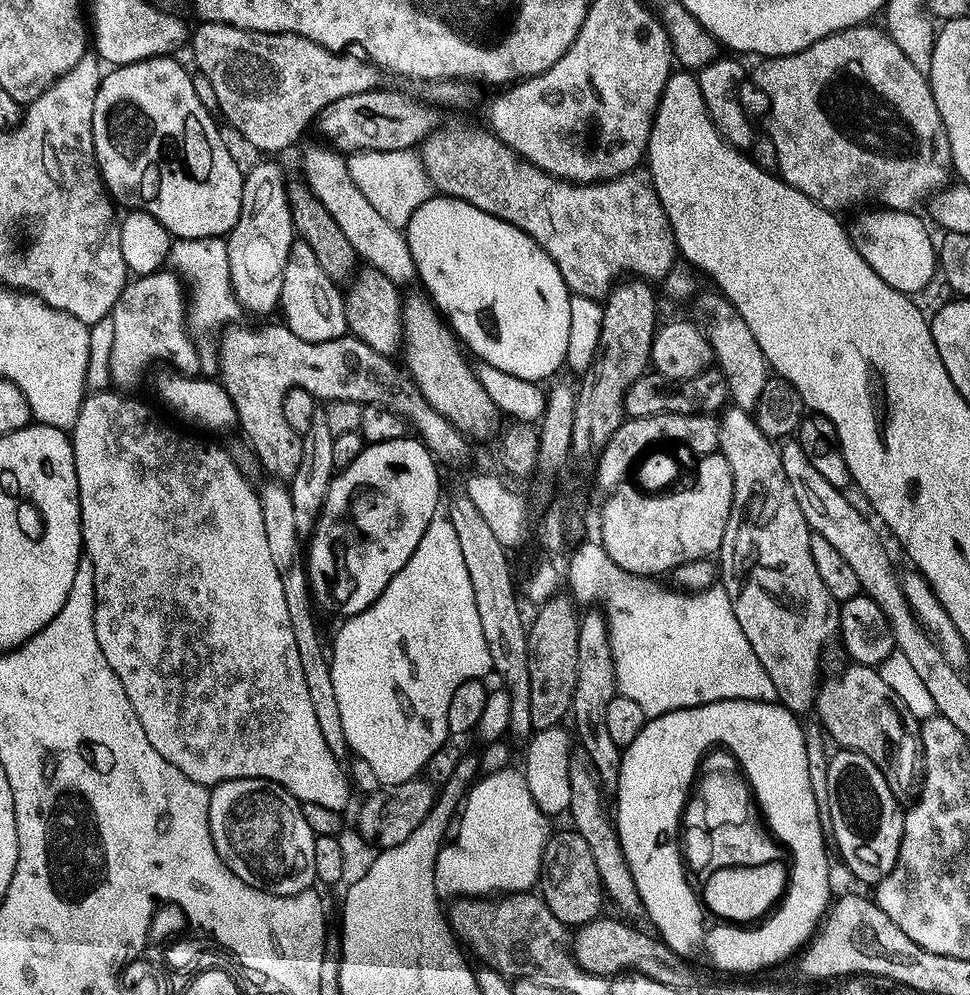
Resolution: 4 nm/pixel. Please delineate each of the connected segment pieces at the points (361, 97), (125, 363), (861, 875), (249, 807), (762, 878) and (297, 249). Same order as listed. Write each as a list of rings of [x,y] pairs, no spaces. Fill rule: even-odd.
[[[381,86],[362,94],[346,94],[346,98],[330,102],[330,106],[320,112],[318,125],[325,136],[323,139],[341,154],[412,150],[438,127],[433,105],[428,104],[423,104],[416,96],[391,92],[387,86]]]
[[[161,270],[129,279],[122,294],[118,294],[110,313],[112,349],[108,352],[108,372],[121,389],[128,390],[131,384],[138,383],[151,360],[169,360],[169,365],[181,374],[199,373],[200,356],[184,325],[186,288],[180,283],[177,273]]]
[[[837,751],[837,756],[828,764],[828,808],[826,804],[826,820],[830,825],[830,836],[836,839],[836,848],[844,859],[844,864],[864,884],[875,886],[894,870],[894,862],[900,853],[902,830],[904,829],[905,809],[901,801],[890,790],[886,778],[882,778],[882,770],[866,758],[861,752]]]
[[[238,778],[211,785],[208,829],[218,858],[242,882],[276,896],[293,896],[315,885],[318,838],[306,822],[301,801],[278,782]]]
[[[790,846],[786,848],[784,854],[778,854],[766,862],[758,862],[758,864],[722,864],[722,866],[710,866],[706,868],[704,876],[700,882],[694,882],[694,886],[690,888],[690,894],[700,910],[702,920],[706,922],[706,932],[712,932],[716,928],[728,928],[732,930],[732,922],[738,918],[752,918],[758,912],[762,912],[766,908],[766,904],[780,892],[780,886],[786,884],[790,876]]]
[[[293,239],[290,254],[286,258],[286,270],[282,274],[282,294],[280,295],[279,311],[284,311],[283,323],[298,338],[306,338],[306,342],[330,342],[334,338],[348,332],[348,319],[344,309],[344,295],[337,281],[331,280],[318,266],[318,258],[314,258],[314,250],[306,246],[302,239]]]

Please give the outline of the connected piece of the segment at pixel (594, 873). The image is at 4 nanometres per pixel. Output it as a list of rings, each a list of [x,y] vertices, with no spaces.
[[[573,828],[549,835],[540,863],[538,892],[560,922],[566,926],[583,926],[601,915],[603,884],[590,846]]]

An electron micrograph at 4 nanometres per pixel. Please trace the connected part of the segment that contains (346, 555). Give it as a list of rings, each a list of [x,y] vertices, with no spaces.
[[[405,438],[368,444],[350,466],[333,475],[316,527],[306,544],[308,584],[315,607],[321,613],[333,612],[339,618],[347,618],[366,610],[386,590],[390,578],[406,566],[410,554],[422,542],[426,526],[437,519],[436,507],[442,504],[436,468],[437,461],[419,439]]]

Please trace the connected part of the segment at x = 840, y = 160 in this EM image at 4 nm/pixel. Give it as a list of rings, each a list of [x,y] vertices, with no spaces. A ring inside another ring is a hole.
[[[871,23],[857,24],[855,28],[847,28],[841,32],[830,34],[810,46],[806,50],[798,50],[794,54],[785,56],[770,56],[759,61],[756,69],[751,69],[750,80],[760,87],[762,95],[768,99],[768,126],[766,132],[773,139],[777,150],[777,169],[779,175],[789,184],[794,186],[806,198],[818,202],[818,206],[827,208],[829,212],[844,214],[847,208],[859,209],[861,206],[875,206],[878,208],[893,208],[903,212],[919,209],[919,204],[936,195],[941,188],[949,183],[953,175],[952,151],[946,134],[946,126],[938,114],[938,106],[934,102],[932,87],[928,85],[925,73],[915,69],[906,59],[906,54],[898,50],[891,36],[883,27],[871,28]]]

